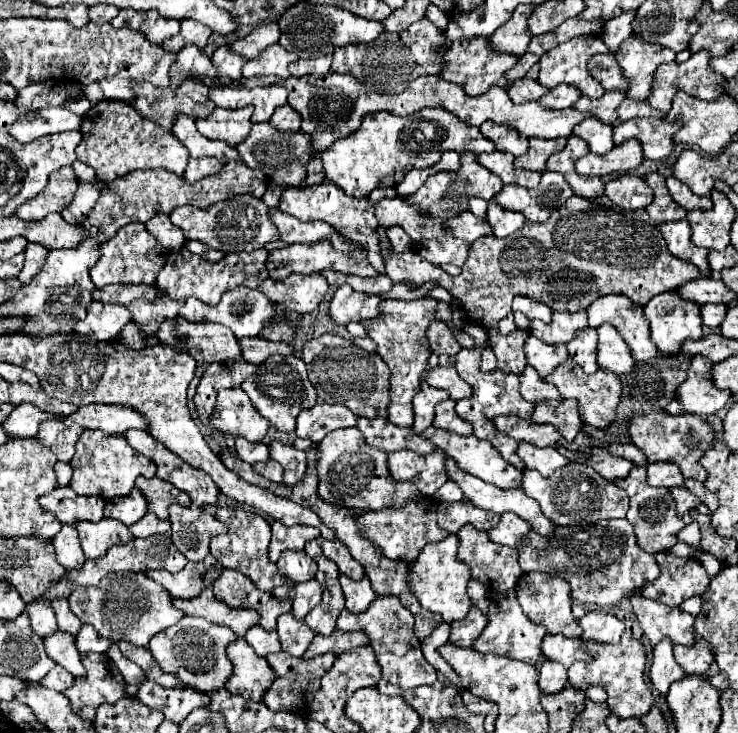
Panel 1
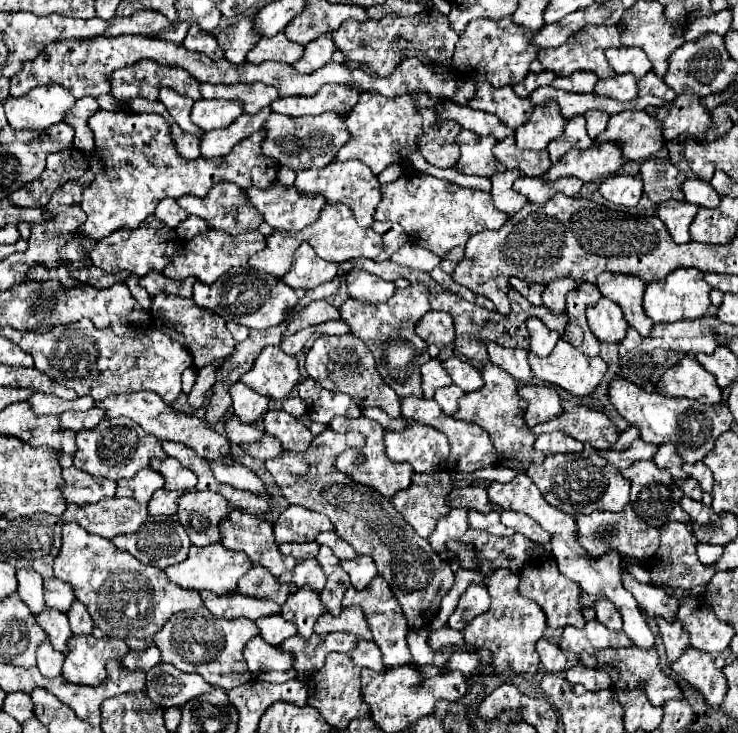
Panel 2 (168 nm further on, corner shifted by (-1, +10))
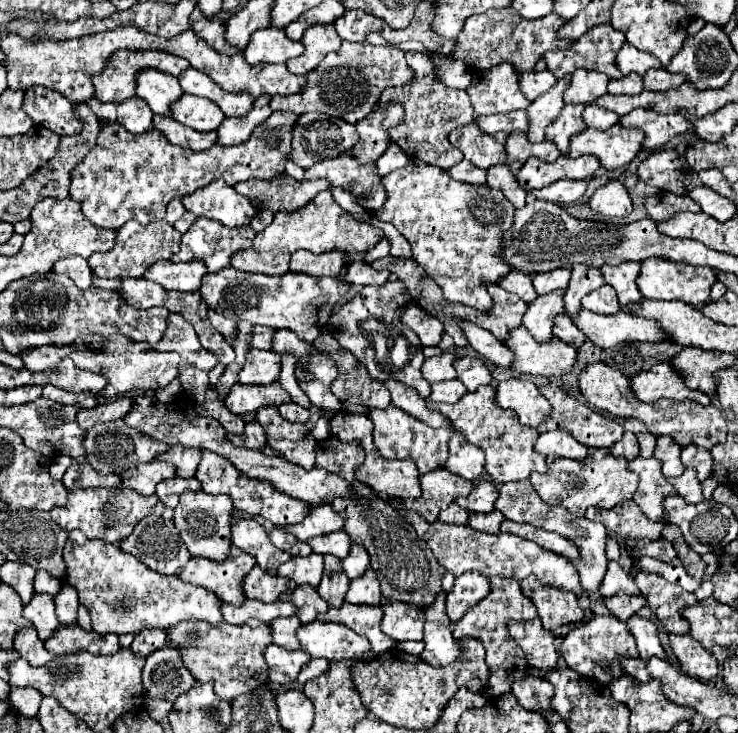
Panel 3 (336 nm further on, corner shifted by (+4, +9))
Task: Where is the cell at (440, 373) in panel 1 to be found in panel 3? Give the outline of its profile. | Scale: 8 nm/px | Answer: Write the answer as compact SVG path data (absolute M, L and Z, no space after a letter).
M478 357L456 359L456 373L468 391L476 391L478 387L492 383L492 375L490 375L488 367Z

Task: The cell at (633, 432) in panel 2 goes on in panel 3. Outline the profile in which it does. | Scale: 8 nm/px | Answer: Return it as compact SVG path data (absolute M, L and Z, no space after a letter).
M626 431L626 433L622 435L622 439L610 447L610 453L612 453L612 455L618 455L618 457L624 457L624 459L628 459L628 461L634 459L634 457L638 457L636 435L630 433L630 431Z

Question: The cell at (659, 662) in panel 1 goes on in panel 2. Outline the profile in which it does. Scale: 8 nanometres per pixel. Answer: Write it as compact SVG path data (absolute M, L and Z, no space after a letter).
M657 618L657 624L659 624L659 632L663 636L663 644L667 648L667 660L673 662L689 646L689 636L677 618L675 620Z

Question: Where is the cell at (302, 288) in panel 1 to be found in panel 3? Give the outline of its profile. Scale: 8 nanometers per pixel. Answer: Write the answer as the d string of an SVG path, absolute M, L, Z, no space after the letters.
M296 251L290 261L290 273L306 273L310 277L338 277L344 267L344 253L330 251L314 255L310 251Z

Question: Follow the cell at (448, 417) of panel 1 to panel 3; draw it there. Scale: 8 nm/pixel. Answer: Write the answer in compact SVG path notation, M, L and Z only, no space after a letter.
M452 379L452 381L444 381L444 383L434 383L428 401L454 403L454 401L460 401L464 395L466 395L466 387L458 379Z

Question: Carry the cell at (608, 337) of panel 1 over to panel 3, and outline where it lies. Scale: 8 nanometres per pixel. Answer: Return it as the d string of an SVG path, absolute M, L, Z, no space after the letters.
M602 285L594 293L588 293L582 299L582 307L592 311L592 313L602 313L602 315L614 315L614 313L620 311L616 293L614 293L614 289L610 285Z

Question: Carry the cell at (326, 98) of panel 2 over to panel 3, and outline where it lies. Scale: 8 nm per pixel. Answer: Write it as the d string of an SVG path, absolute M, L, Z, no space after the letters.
M342 41L342 47L336 53L328 53L324 57L324 61L308 73L308 87L296 95L286 95L286 97L272 97L270 107L272 111L292 111L292 113L310 113L310 111L318 111L318 113L330 113L330 117L342 117L350 123L360 121L362 117L366 117L374 105L380 99L380 93L386 87L392 85L404 85L412 79L412 71L404 61L404 51L400 49L392 49L392 47L374 47L370 43L348 43Z

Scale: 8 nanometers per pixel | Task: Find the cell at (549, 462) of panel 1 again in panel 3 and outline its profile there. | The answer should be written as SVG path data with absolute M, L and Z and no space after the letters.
M556 429L556 431L546 431L538 437L534 449L540 455L558 455L558 457L568 457L568 459L584 459L588 447L580 445L568 431Z

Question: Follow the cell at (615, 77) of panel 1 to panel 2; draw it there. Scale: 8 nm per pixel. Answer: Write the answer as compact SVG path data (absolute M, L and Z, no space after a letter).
M617 48L605 52L609 64L617 74L635 74L637 78L643 78L651 70L651 62L645 56L641 48Z

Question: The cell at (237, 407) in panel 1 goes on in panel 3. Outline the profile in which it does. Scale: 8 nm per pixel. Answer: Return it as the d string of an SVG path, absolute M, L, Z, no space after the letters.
M236 383L232 387L232 391L228 393L228 397L224 399L226 407L234 413L234 415L246 415L246 413L254 413L260 407L268 407L268 405L282 405L284 401L290 401L288 393L280 387L280 383L270 383L270 385L242 385Z

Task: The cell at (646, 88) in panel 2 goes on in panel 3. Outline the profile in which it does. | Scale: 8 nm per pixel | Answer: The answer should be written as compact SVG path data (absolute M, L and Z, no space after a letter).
M650 69L642 79L644 79L646 89L656 91L656 93L664 93L666 89L678 87L678 85L682 85L686 81L682 75L668 73L666 69Z

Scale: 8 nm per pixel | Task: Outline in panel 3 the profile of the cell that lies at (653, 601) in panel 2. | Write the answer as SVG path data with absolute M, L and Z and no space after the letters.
M618 561L608 563L608 571L604 575L604 581L600 585L602 597L612 597L618 591L624 591L628 595L638 595L638 587L634 585L634 579L626 567L622 567Z

